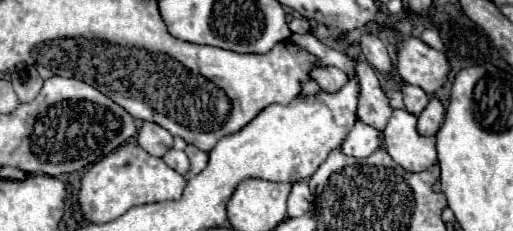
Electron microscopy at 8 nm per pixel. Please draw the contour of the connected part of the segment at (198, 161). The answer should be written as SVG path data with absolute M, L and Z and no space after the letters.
M187 145L185 153L187 153L189 161L191 161L191 171L189 171L191 175L197 175L197 173L201 173L207 167L207 161L209 161L207 153L203 153L201 149L197 149L195 145Z

